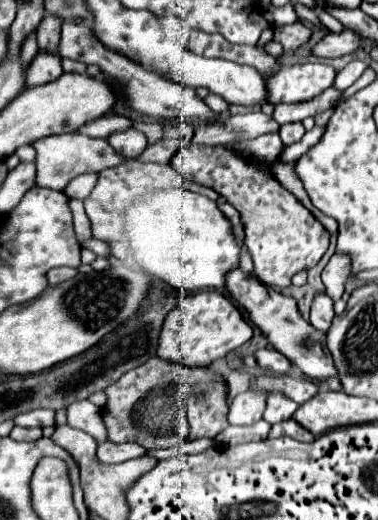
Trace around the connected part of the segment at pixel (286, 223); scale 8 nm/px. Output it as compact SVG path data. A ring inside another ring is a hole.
M185 120L177 122L181 132L181 148L173 158L175 170L197 184L213 188L239 214L245 226L245 244L253 256L255 276L267 286L289 286L291 276L299 270L315 266L329 246L329 232L313 218L299 200L287 192L273 176L261 174L255 166L243 164L243 158L221 146L191 144L193 126Z

